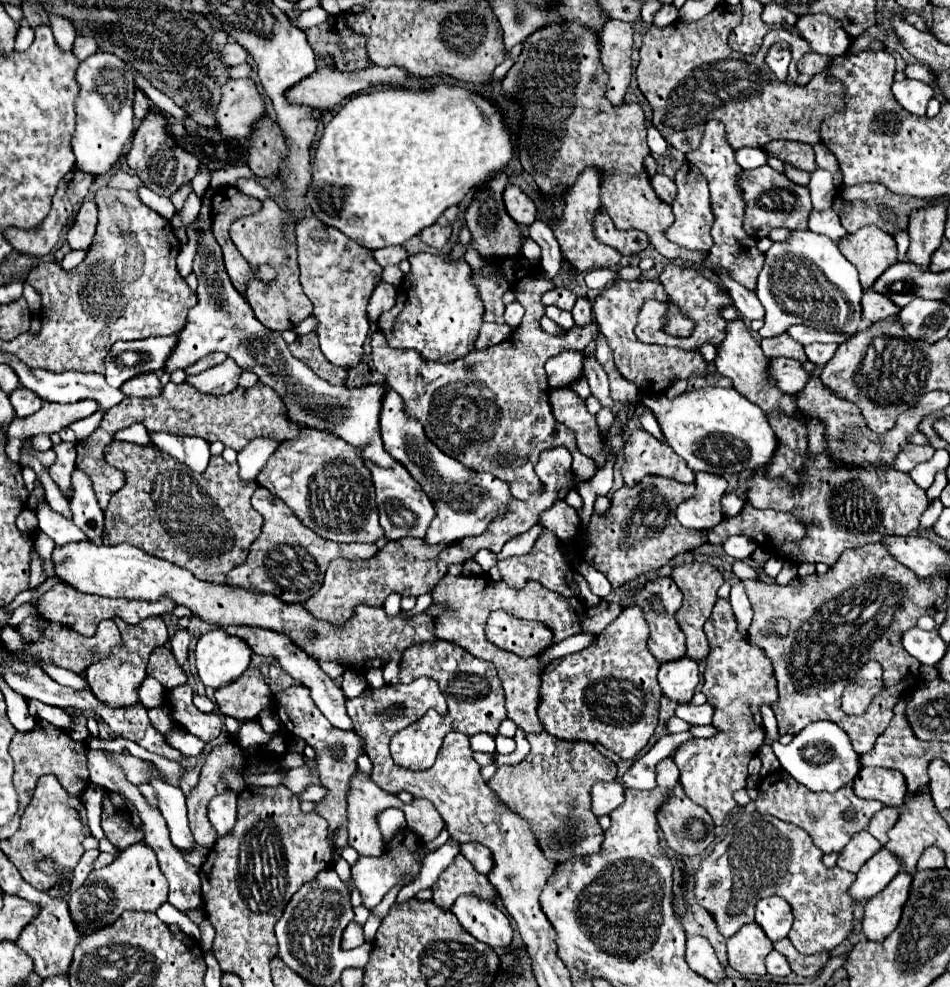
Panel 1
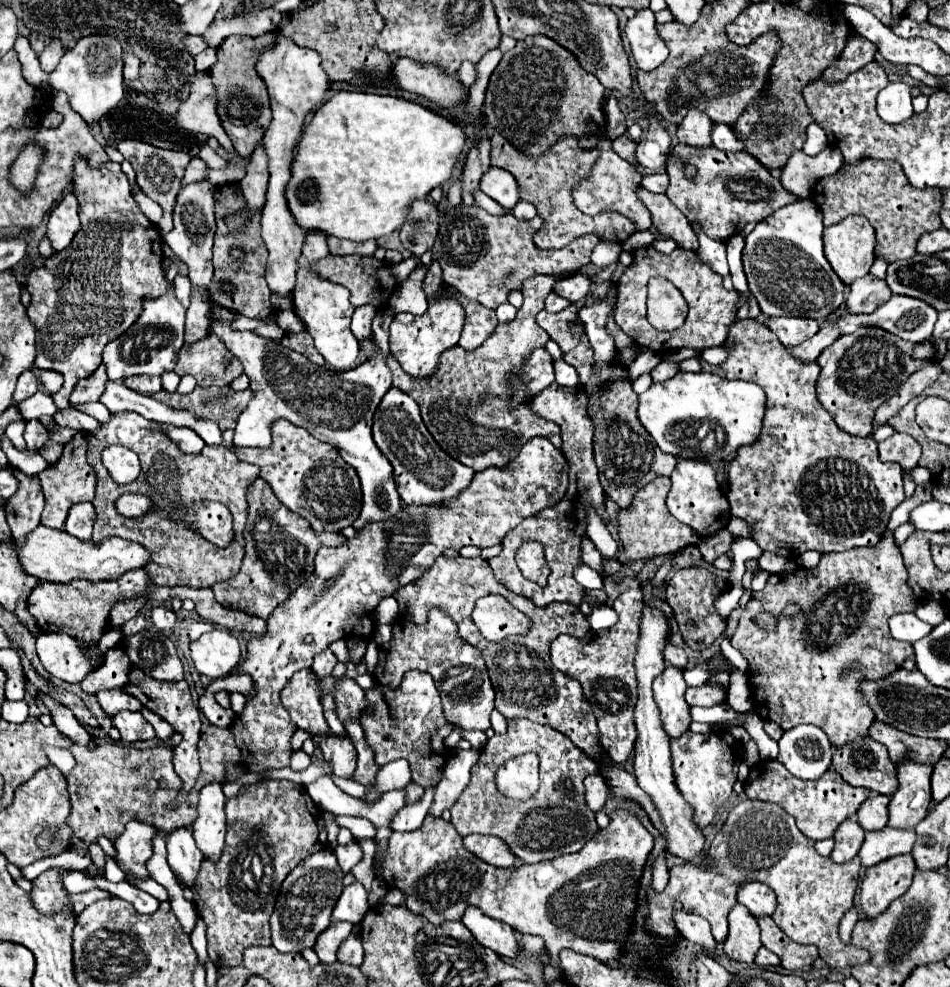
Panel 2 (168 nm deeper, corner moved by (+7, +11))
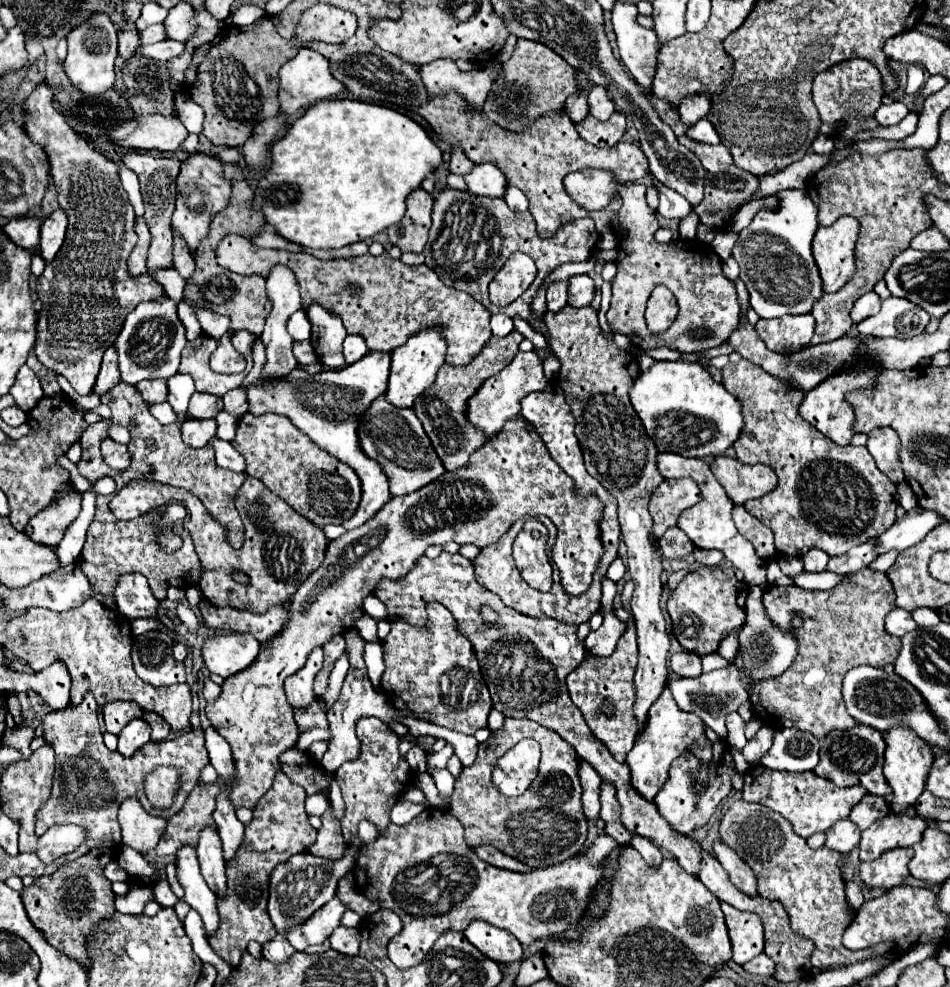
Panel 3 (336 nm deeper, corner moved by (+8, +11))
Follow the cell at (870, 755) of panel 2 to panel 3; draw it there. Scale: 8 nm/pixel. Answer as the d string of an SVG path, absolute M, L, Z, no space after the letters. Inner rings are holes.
M856 725L848 731L832 731L832 735L822 739L820 745L822 745L820 747L820 763L814 769L816 775L834 781L840 787L860 785L860 787L868 789L868 793L880 795L880 797L888 797L892 793L892 789L882 773L886 741L880 731L876 731L868 725Z

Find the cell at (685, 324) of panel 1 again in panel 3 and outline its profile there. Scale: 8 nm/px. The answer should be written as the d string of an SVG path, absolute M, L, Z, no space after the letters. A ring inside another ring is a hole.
M656 285L646 307L646 323L652 333L666 331L678 315L678 303L666 285Z

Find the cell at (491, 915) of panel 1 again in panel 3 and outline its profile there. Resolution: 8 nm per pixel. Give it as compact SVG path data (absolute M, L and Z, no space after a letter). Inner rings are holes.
M474 919L464 935L468 937L468 941L480 949L486 957L498 961L498 963L512 963L512 961L520 961L524 951L520 941L512 939L512 935L508 935L508 931L492 927L488 923L482 923L480 919Z

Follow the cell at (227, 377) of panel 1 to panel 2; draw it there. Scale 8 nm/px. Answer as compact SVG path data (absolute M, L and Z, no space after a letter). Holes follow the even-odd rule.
M209 333L197 343L185 343L179 351L175 373L193 375L201 387L227 387L235 377L243 375L243 367L237 357L235 361L225 357L225 345L217 339L217 335Z

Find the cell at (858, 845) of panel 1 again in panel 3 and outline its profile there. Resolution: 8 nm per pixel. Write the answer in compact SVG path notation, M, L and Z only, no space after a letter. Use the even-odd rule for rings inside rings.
M840 819L826 831L826 847L838 853L850 853L860 843L860 829L850 819Z

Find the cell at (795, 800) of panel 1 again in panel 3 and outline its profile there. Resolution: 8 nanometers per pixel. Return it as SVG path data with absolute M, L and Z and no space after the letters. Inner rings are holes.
M750 767L744 773L742 799L766 805L778 813L782 813L794 827L794 833L808 839L814 833L828 831L838 819L850 815L852 807L862 801L868 791L864 787L838 787L832 781L818 777L814 771L806 773L788 773L788 771L772 771L768 767Z

